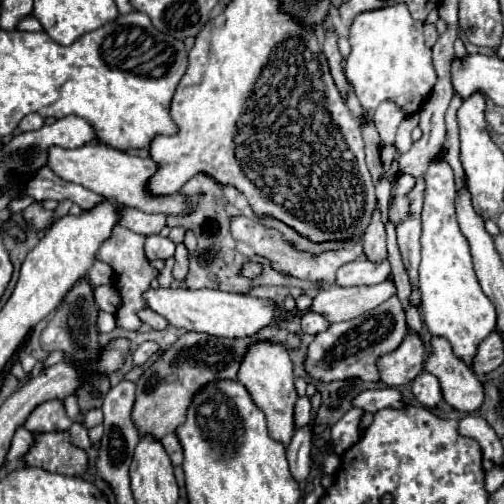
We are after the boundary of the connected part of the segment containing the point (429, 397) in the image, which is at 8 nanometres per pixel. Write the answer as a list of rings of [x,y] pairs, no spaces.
[[[423,372],[419,374],[413,384],[411,384],[411,392],[415,396],[415,400],[427,408],[433,408],[437,406],[437,402],[443,398],[441,396],[441,386],[439,386],[439,380],[429,374],[429,372]]]

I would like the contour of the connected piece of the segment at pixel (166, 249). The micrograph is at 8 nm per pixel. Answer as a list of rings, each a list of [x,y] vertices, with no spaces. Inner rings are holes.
[[[147,236],[145,240],[145,256],[147,260],[157,260],[157,258],[171,258],[175,254],[175,244],[169,238],[163,236]]]

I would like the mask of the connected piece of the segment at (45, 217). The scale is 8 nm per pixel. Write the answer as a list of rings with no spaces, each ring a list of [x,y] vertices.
[[[33,202],[27,210],[25,210],[25,220],[33,226],[33,228],[45,228],[45,226],[49,226],[51,224],[51,220],[53,220],[53,212],[47,212],[47,210],[43,210],[41,208],[41,202]]]

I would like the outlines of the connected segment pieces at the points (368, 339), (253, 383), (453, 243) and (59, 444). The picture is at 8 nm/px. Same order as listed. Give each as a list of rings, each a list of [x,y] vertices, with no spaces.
[[[397,296],[385,300],[375,310],[357,316],[351,322],[337,322],[331,324],[325,332],[317,334],[313,342],[307,346],[307,358],[303,362],[305,372],[309,378],[319,382],[333,382],[357,376],[365,382],[379,382],[377,372],[377,358],[395,350],[407,334],[405,324],[405,310]]]
[[[255,342],[253,346],[249,346],[237,376],[239,376],[237,380],[251,394],[257,408],[265,414],[269,436],[283,444],[289,444],[289,440],[295,432],[293,406],[297,400],[297,392],[293,386],[293,364],[291,364],[291,358],[289,358],[289,352],[285,350],[285,346],[275,344],[275,342]]]
[[[435,158],[425,172],[425,196],[421,212],[421,264],[419,290],[423,320],[433,336],[449,340],[455,356],[471,366],[477,346],[497,326],[493,302],[483,294],[475,270],[471,268],[469,242],[459,230],[455,216],[453,170],[445,158]]]
[[[67,432],[35,434],[35,446],[23,458],[27,466],[41,466],[49,472],[81,476],[87,468],[87,454],[73,446]]]

